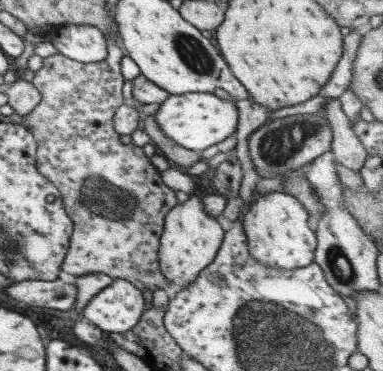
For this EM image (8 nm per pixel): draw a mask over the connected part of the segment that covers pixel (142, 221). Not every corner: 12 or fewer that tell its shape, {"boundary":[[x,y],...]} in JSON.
{"boundary":[[118,38],[42,58],[21,118],[72,222],[62,270],[168,288],[174,191],[122,144]]}

